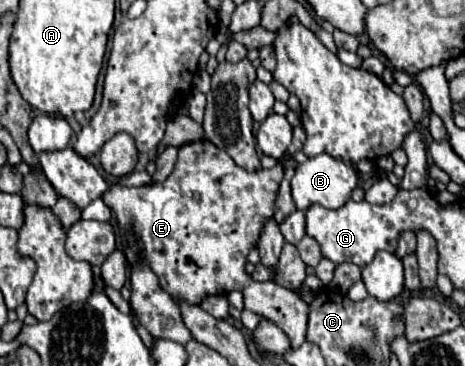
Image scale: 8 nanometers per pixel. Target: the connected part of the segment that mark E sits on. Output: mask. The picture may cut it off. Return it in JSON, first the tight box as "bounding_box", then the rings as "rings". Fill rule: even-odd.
{"bounding_box":[102,140,308,348],"rings":[[[200,140],[178,150],[176,166],[164,182],[144,188],[112,184],[102,200],[116,216],[128,264],[144,260],[174,300],[200,304],[208,296],[240,290],[248,310],[276,322],[290,338],[290,348],[300,348],[306,340],[308,304],[274,282],[254,282],[244,270],[248,252],[258,244],[266,220],[274,216],[282,176],[280,164],[276,180],[268,180],[268,174],[248,174],[224,150]]]}

